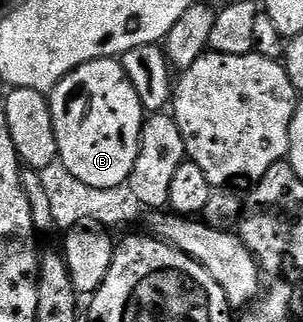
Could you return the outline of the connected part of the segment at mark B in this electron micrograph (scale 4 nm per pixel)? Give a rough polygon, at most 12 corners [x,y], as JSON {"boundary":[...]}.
{"boundary":[[85,63],[49,100],[59,160],[128,184],[145,110],[122,64]]}

